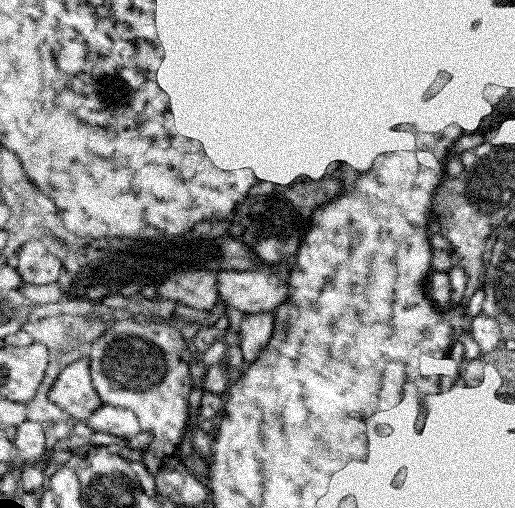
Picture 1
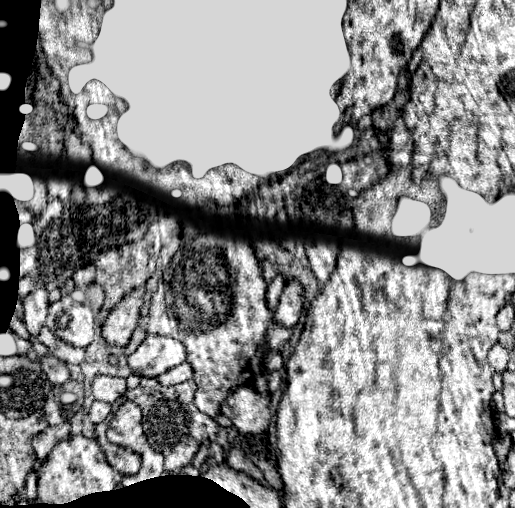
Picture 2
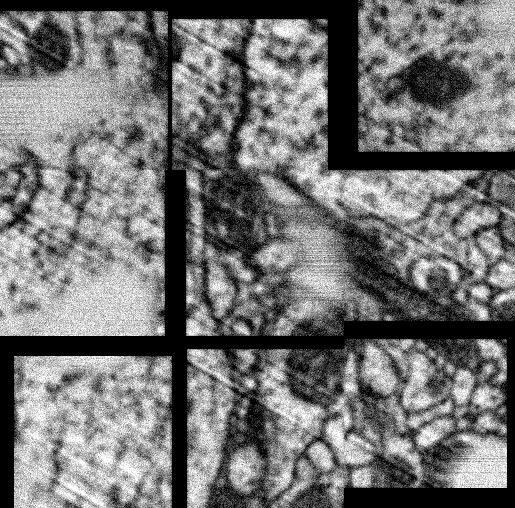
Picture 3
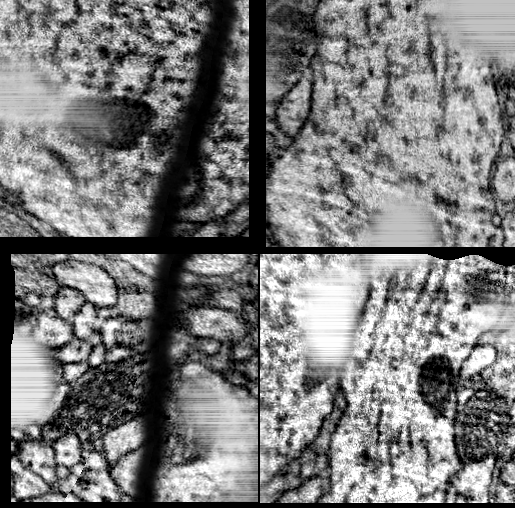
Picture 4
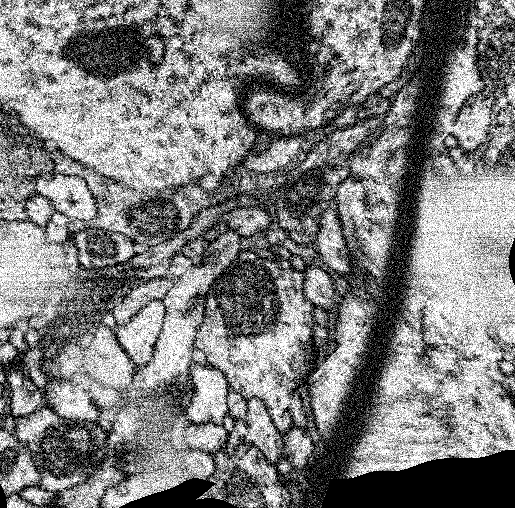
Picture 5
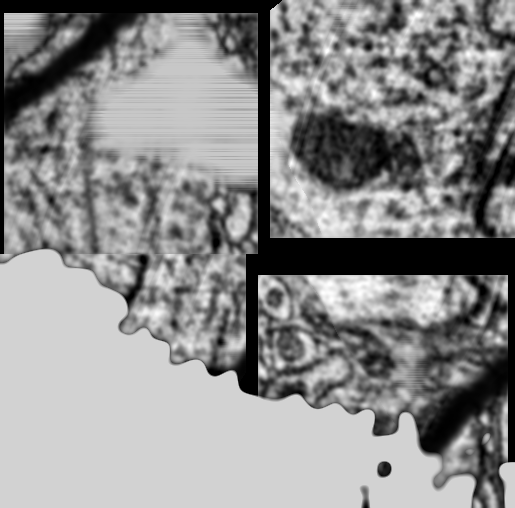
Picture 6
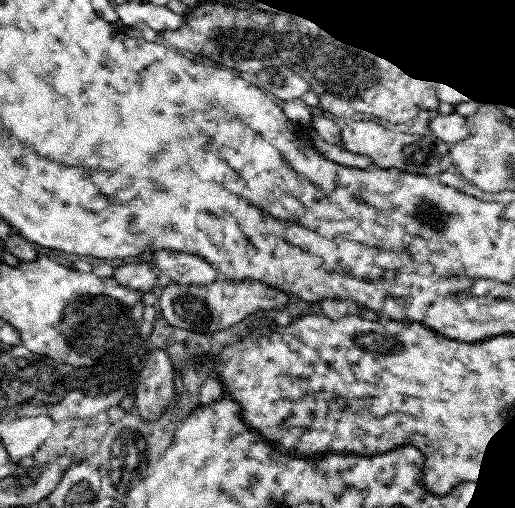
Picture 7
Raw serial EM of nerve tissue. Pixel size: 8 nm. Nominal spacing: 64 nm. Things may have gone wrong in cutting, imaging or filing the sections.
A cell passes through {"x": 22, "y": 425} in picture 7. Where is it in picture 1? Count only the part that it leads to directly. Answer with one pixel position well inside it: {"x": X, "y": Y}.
{"x": 72, "y": 393}

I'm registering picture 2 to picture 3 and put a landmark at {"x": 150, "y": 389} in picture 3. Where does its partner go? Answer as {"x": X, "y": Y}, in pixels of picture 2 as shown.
{"x": 372, "y": 352}

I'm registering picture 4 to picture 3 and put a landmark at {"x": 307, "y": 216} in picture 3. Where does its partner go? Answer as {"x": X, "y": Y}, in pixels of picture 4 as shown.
{"x": 191, "y": 278}

